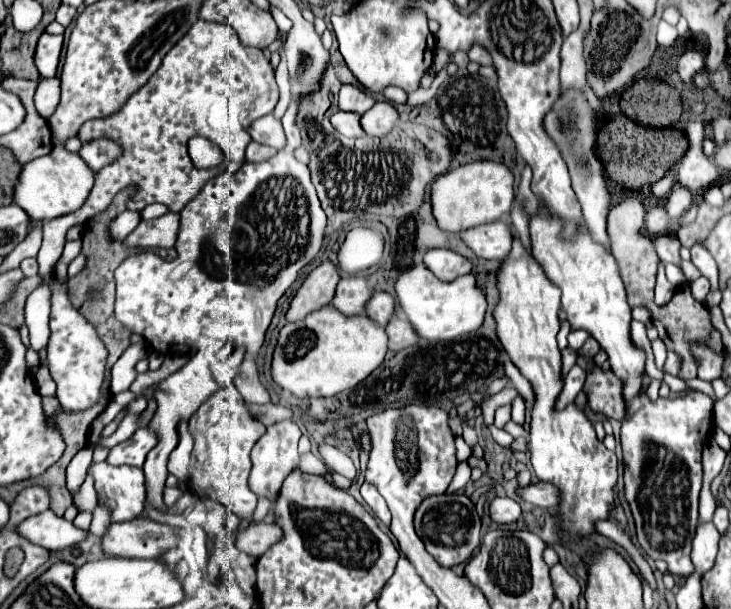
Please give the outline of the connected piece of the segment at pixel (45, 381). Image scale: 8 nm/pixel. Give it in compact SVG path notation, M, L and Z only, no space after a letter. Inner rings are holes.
M43 365L43 367L35 369L33 379L35 379L37 389L39 389L39 393L41 393L43 397L55 397L55 381L53 381L53 377L51 377L51 373L49 373L49 367Z

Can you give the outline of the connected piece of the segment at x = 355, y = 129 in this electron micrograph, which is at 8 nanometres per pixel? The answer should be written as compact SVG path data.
M337 111L331 117L331 125L345 137L361 137L365 133L359 121L361 121L361 115L349 113L349 111Z

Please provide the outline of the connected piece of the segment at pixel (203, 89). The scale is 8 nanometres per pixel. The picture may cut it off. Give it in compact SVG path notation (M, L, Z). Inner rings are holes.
M197 21L197 25L193 25L193 29L165 55L165 59L163 59L161 67L155 71L155 75L139 91L135 91L119 111L111 113L109 117L91 119L79 129L81 141L109 137L109 139L117 141L119 145L123 145L123 155L113 165L107 165L105 169L101 169L97 173L97 185L93 187L89 201L85 201L85 205L81 209L77 209L77 213L69 213L65 217L57 217L57 219L45 223L43 245L37 255L39 273L49 273L55 267L57 259L63 253L65 235L67 235L69 227L73 227L77 223L87 223L95 215L107 211L107 207L113 203L115 195L121 189L125 189L127 185L139 187L137 195L127 203L127 209L131 209L131 211L143 211L151 203L163 203L169 207L169 211L179 213L187 205L189 199L197 197L201 187L205 187L209 179L217 177L217 173L211 173L205 169L201 171L191 163L189 153L187 153L187 141L191 137L201 133L201 137L217 143L225 153L225 163L221 165L221 171L223 173L237 171L245 163L245 147L251 141L251 137L247 133L249 125L255 119L271 113L277 103L277 97L279 97L279 91L277 91L275 77L273 77L273 67L265 59L261 49L241 45L237 33L233 33L233 29L229 29L229 25Z

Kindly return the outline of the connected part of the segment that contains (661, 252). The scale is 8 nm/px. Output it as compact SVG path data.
M669 235L655 237L655 249L663 263L675 263L677 267L681 267L681 257L679 257L681 243L675 237L669 237Z

